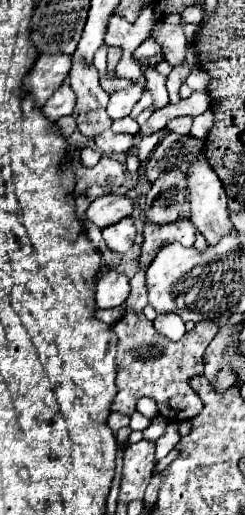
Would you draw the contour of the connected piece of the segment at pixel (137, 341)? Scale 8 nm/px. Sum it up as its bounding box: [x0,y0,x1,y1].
[112,312,218,422]

